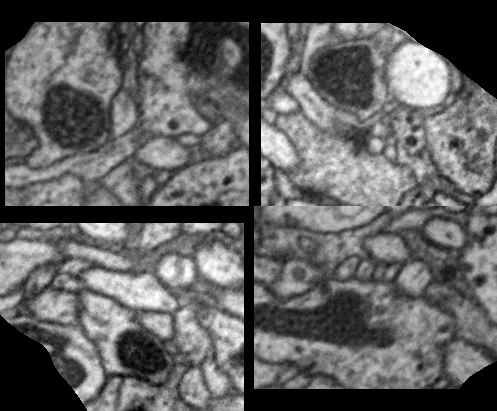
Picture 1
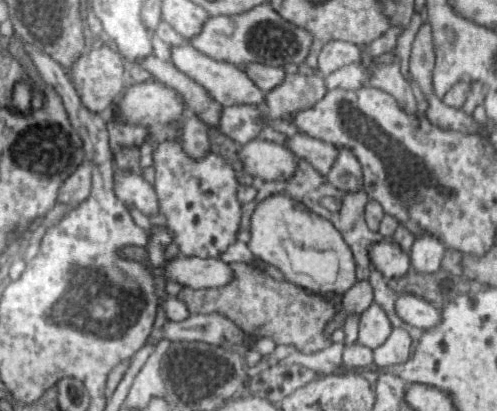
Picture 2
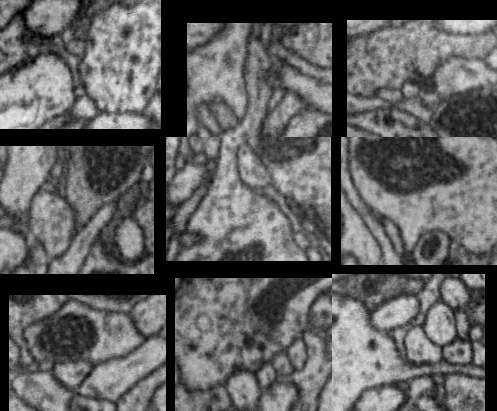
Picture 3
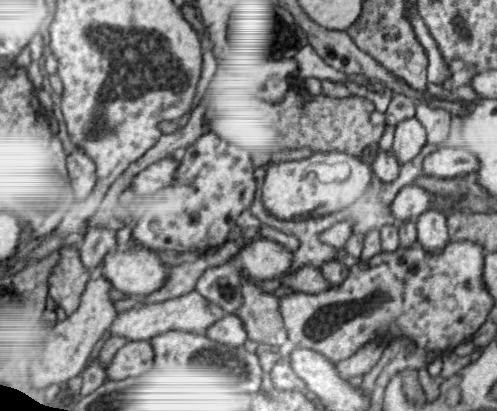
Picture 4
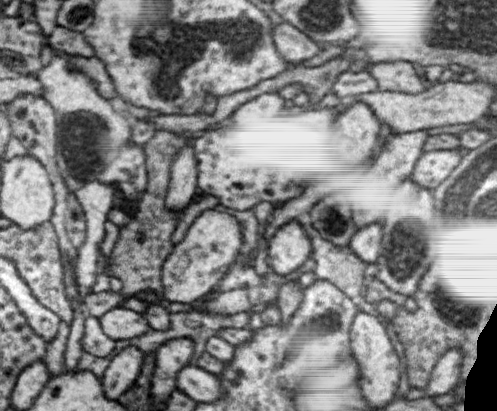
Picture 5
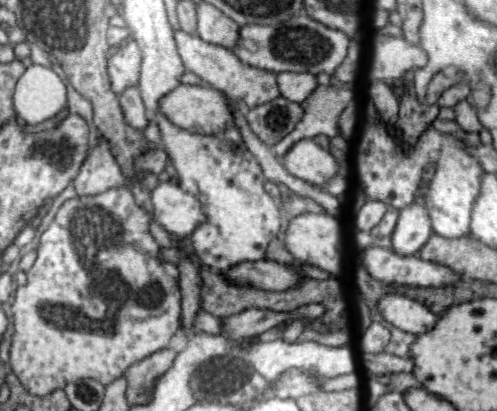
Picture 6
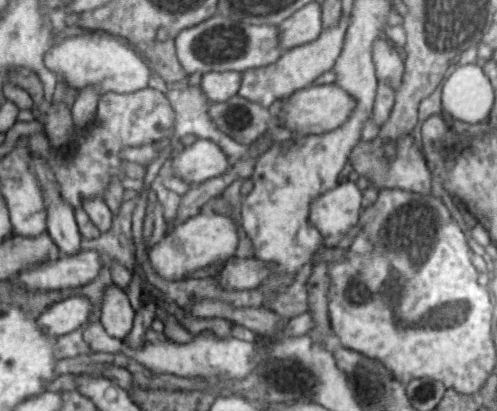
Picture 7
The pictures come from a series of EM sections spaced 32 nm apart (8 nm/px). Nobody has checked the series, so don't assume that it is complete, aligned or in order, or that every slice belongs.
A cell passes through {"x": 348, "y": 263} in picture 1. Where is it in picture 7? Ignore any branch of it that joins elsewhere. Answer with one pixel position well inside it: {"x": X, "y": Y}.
{"x": 113, "y": 193}

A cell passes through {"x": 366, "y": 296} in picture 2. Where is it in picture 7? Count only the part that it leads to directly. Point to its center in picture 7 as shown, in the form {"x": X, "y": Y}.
{"x": 121, "y": 276}

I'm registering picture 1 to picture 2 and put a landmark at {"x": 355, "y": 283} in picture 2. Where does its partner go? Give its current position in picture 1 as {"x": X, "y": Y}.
{"x": 384, "y": 208}

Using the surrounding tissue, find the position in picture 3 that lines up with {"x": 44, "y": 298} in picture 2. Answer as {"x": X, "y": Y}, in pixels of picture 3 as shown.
{"x": 461, "y": 151}

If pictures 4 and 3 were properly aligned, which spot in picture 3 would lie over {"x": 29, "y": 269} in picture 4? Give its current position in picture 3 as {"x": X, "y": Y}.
{"x": 90, "y": 217}

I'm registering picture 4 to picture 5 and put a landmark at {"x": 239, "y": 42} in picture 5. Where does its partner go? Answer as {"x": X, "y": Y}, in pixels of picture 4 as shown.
{"x": 104, "y": 128}

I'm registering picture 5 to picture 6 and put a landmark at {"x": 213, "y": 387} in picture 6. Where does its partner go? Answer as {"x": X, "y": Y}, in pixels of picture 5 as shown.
{"x": 73, "y": 138}

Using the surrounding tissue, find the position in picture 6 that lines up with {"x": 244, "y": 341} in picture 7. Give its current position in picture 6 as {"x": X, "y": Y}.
{"x": 268, "y": 342}

